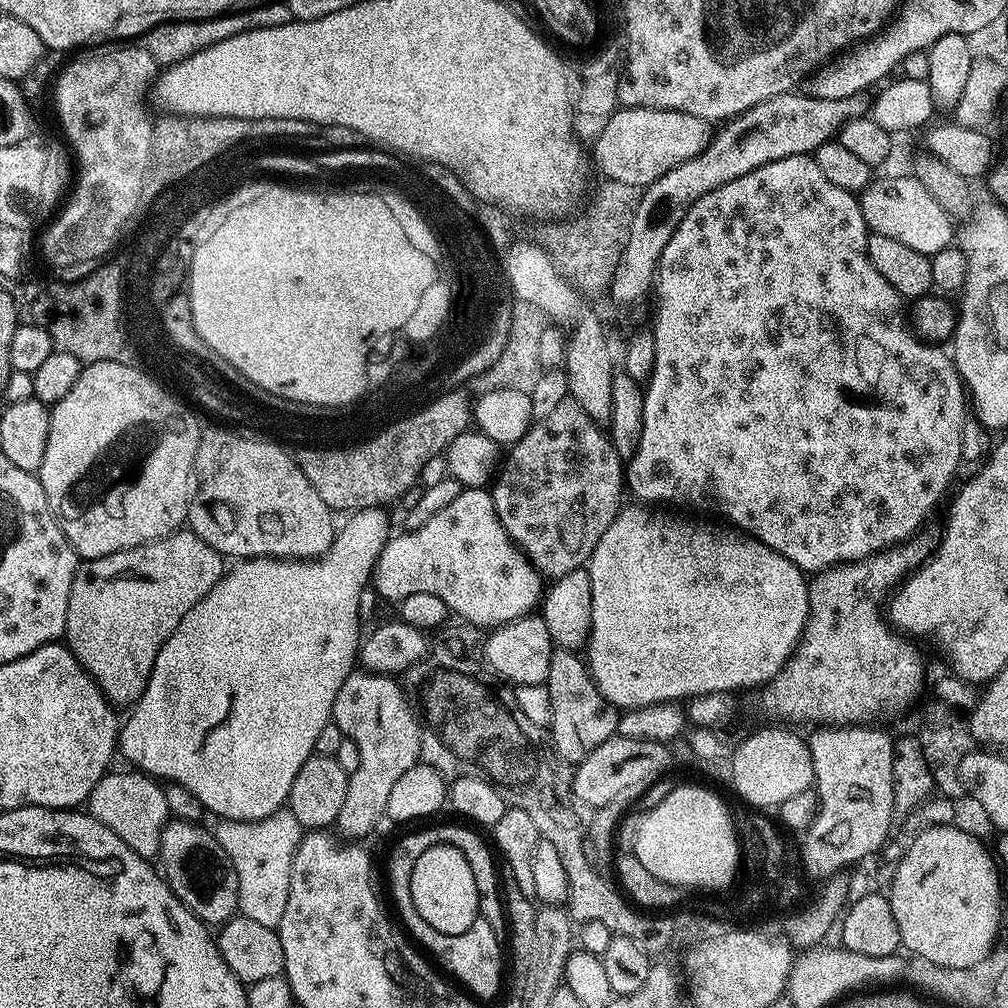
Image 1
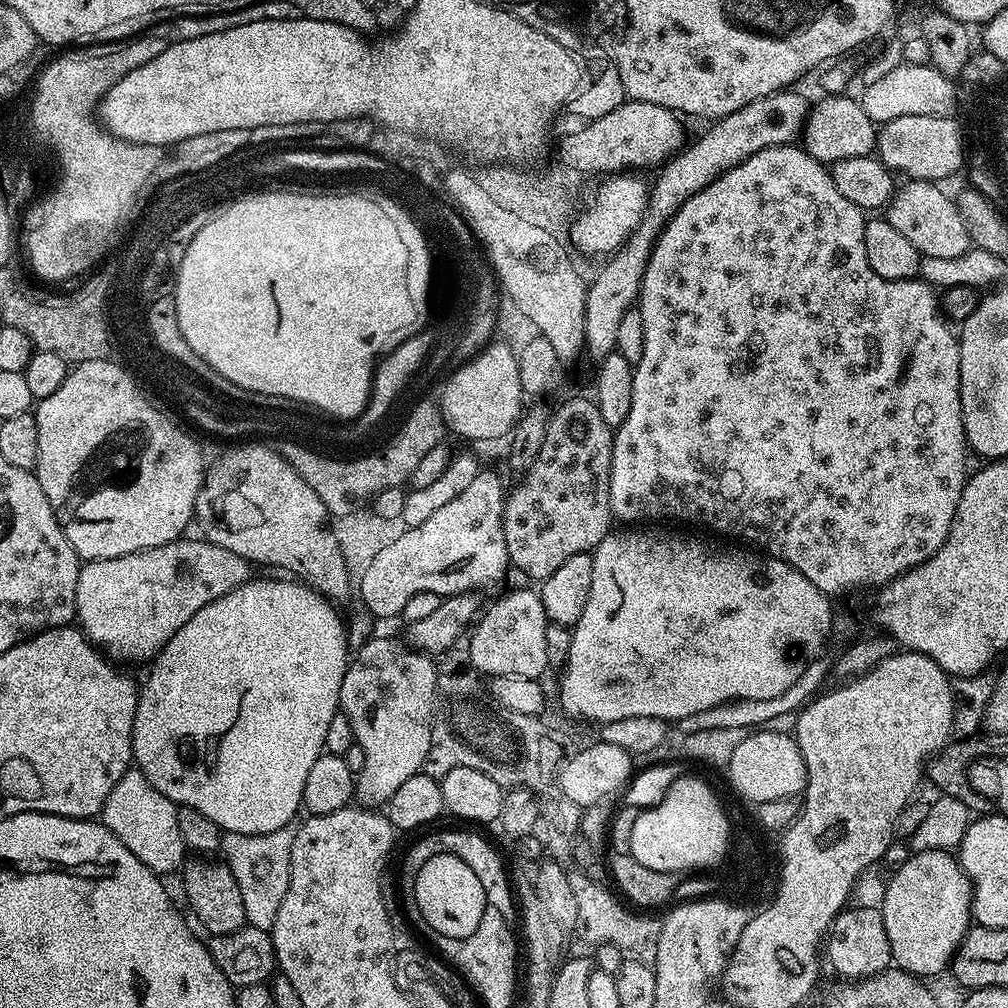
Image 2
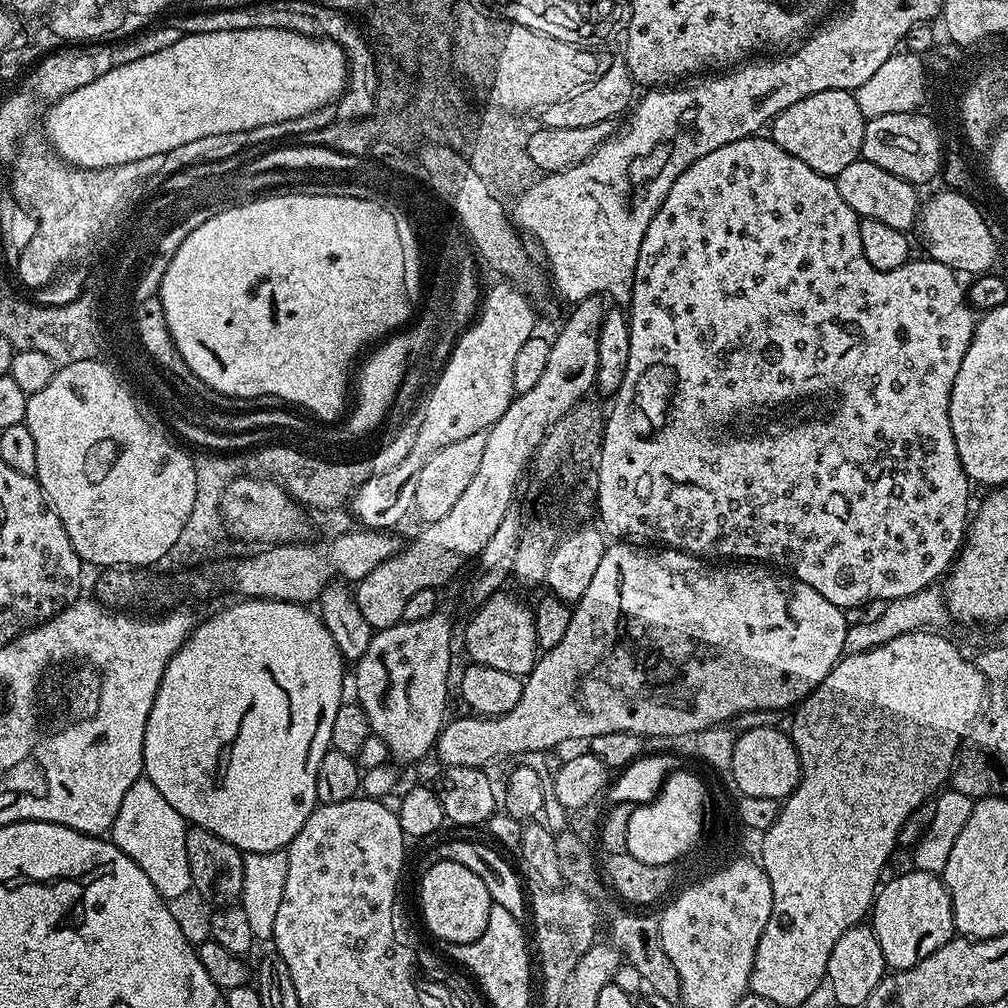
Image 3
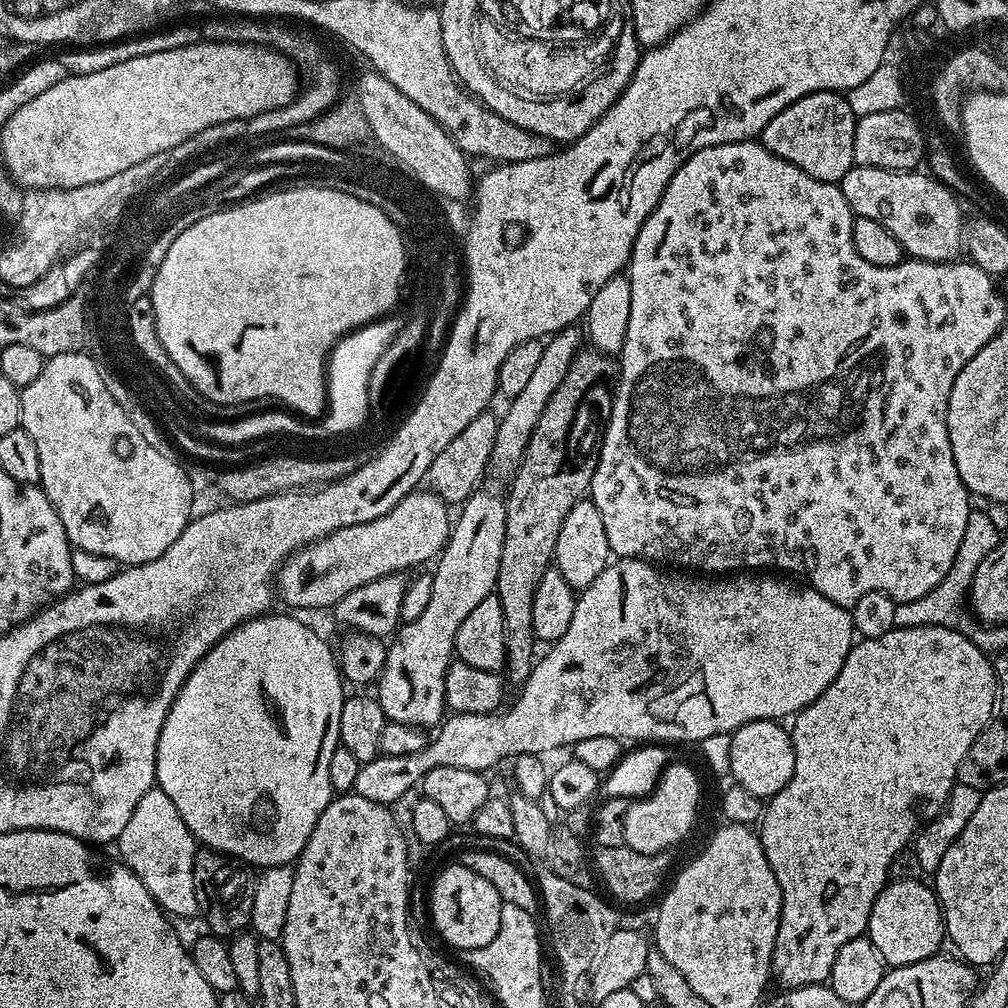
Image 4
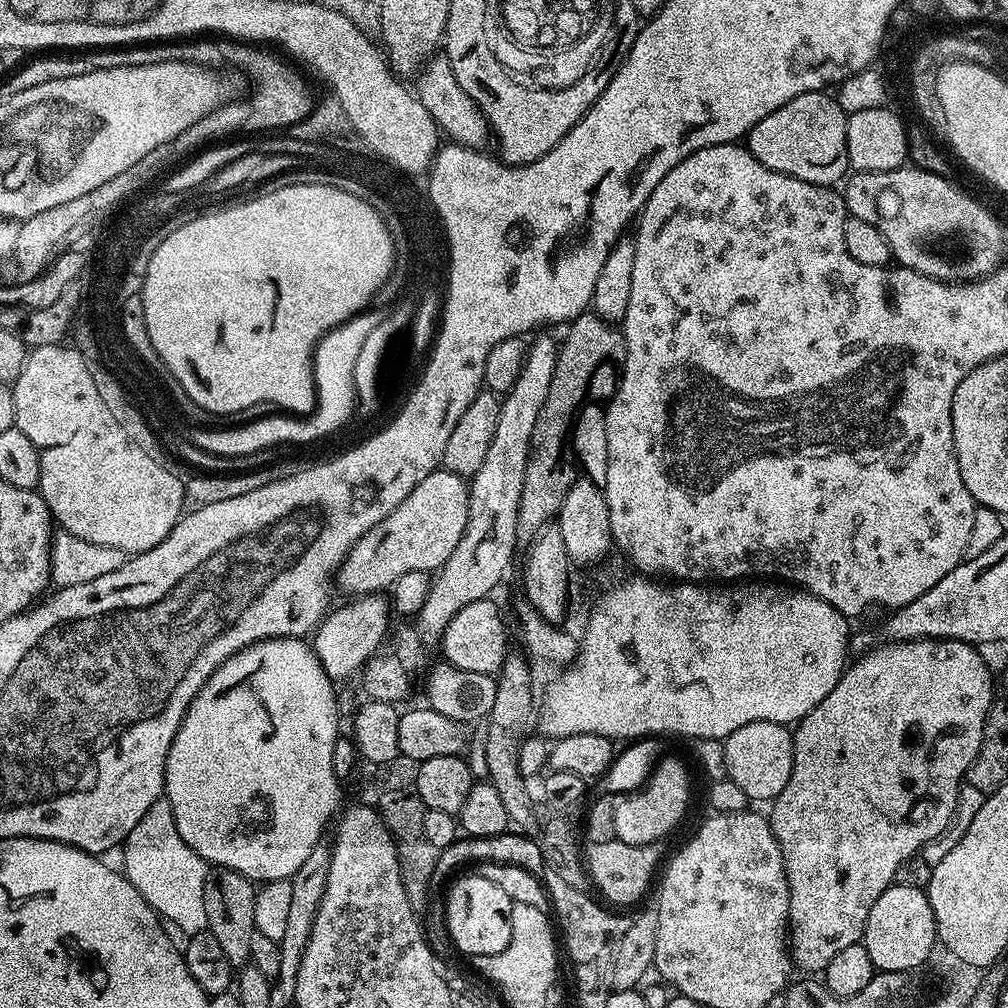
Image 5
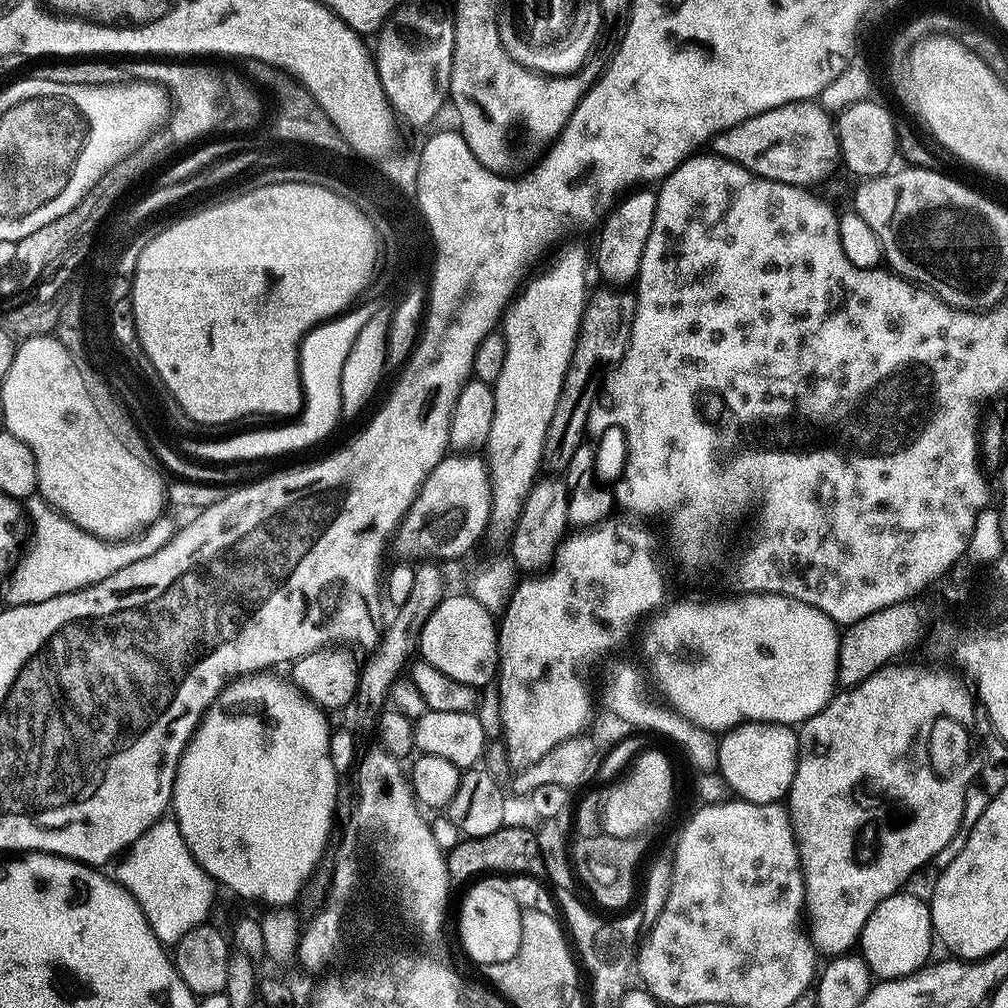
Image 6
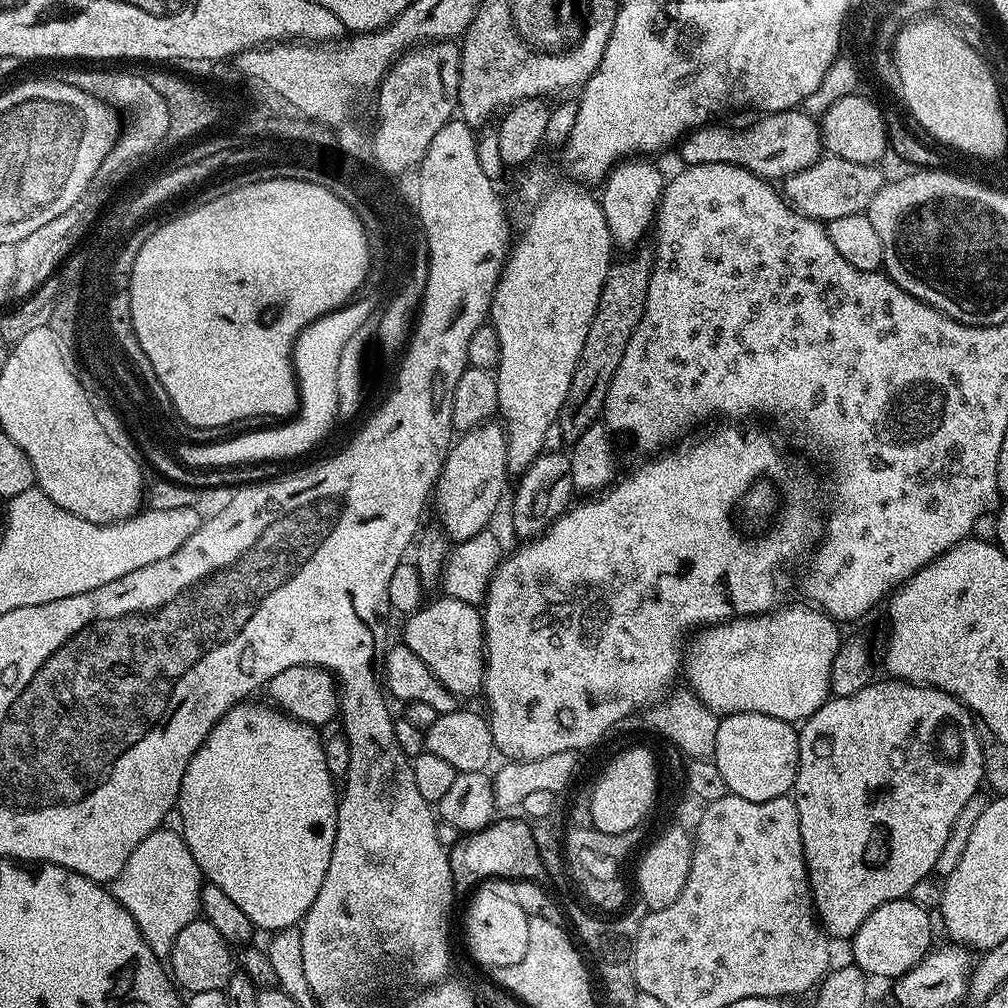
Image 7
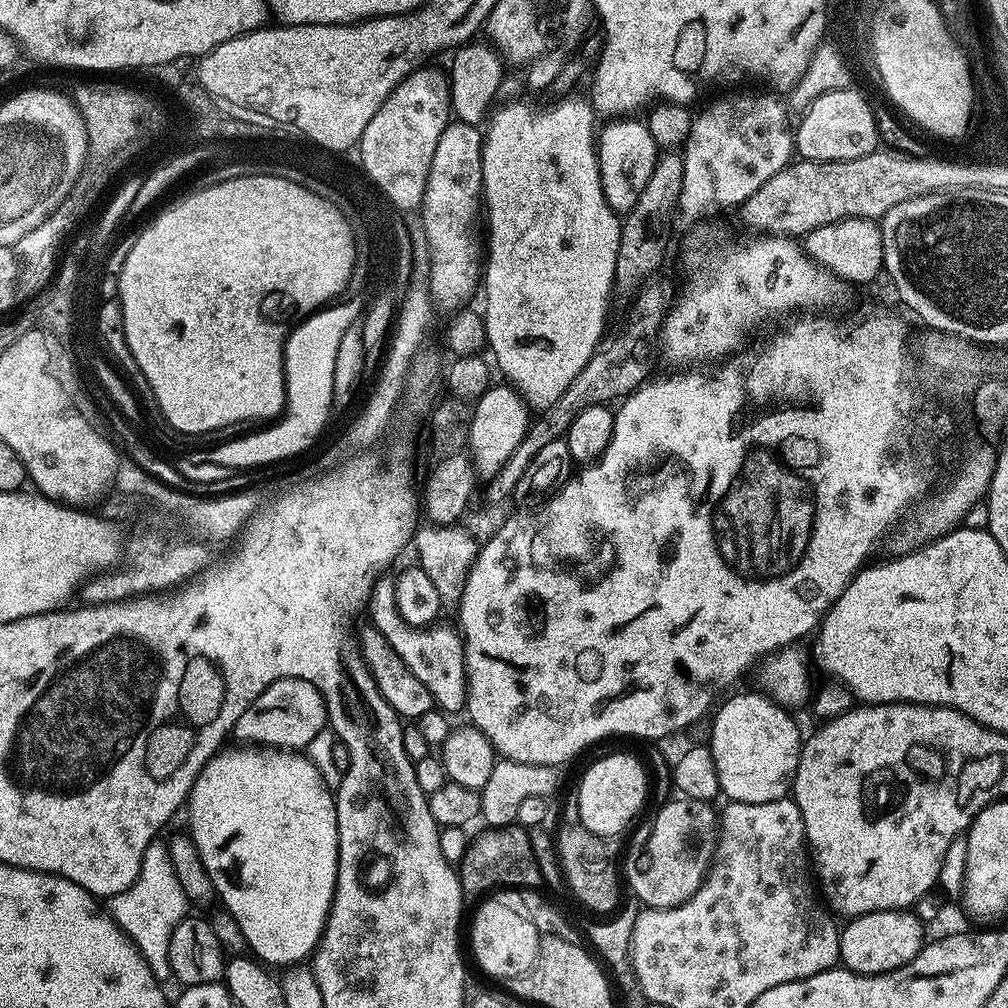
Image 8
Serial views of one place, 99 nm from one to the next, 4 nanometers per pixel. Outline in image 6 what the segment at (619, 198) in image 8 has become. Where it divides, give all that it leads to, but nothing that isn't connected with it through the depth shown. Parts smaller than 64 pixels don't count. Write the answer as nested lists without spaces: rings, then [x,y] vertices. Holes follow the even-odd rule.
[[[633,190],[613,207],[599,225],[600,237],[596,240],[596,268],[603,283],[608,286],[628,286],[640,273],[642,250],[646,250],[646,238],[650,238],[650,226],[654,224],[656,192]]]

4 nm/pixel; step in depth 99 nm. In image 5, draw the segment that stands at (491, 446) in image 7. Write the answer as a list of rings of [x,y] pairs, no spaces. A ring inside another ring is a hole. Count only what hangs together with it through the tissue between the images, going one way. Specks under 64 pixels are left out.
[[[437,470],[432,472],[378,526],[374,526],[346,554],[340,563],[338,588],[352,592],[353,597],[371,596],[391,589],[402,574],[410,570],[422,570],[432,574],[443,568],[454,554],[454,546],[462,542],[462,534],[468,521],[469,481],[453,472]]]

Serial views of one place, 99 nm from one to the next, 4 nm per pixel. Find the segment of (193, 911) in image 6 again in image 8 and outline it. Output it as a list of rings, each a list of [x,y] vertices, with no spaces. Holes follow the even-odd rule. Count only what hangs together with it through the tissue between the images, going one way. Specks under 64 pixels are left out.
[[[154,842],[144,851],[139,878],[126,890],[122,890],[122,894],[107,897],[106,911],[146,958],[156,979],[161,982],[167,981],[166,978],[172,976],[170,938],[190,912],[188,895],[182,890],[176,863],[168,853],[167,843]]]

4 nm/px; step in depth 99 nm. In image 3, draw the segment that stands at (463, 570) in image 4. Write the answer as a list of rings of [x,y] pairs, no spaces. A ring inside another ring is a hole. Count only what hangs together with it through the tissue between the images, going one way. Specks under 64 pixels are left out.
[[[437,610],[434,614],[430,614],[426,618],[422,618],[418,622],[406,622],[401,620],[400,623],[390,626],[389,628],[381,628],[373,631],[370,646],[366,648],[366,654],[362,654],[360,660],[355,661],[356,668],[356,696],[355,699],[362,706],[362,710],[366,710],[366,718],[370,718],[370,726],[372,734],[378,738],[385,740],[389,753],[393,757],[400,760],[412,760],[411,762],[419,762],[429,755],[435,749],[436,739],[440,736],[440,732],[444,729],[446,723],[446,715],[444,711],[448,708],[448,671],[452,668],[452,620],[444,613],[444,610]]]

